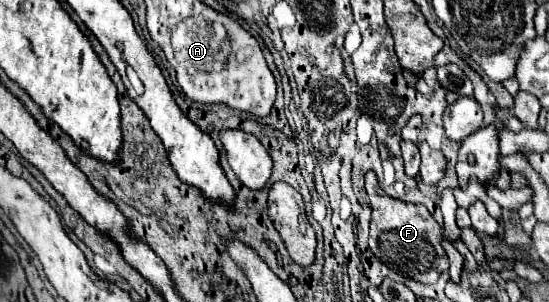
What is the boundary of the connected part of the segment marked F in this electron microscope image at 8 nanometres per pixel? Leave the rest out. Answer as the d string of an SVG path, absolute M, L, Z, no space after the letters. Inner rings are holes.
M375 172L365 174L365 190L373 208L373 218L371 218L371 238L369 246L373 254L393 272L413 278L419 282L433 284L437 278L447 272L449 262L447 254L441 246L441 226L435 222L435 218L429 214L429 210L423 204L407 204L399 202L391 196L387 196L379 182Z

